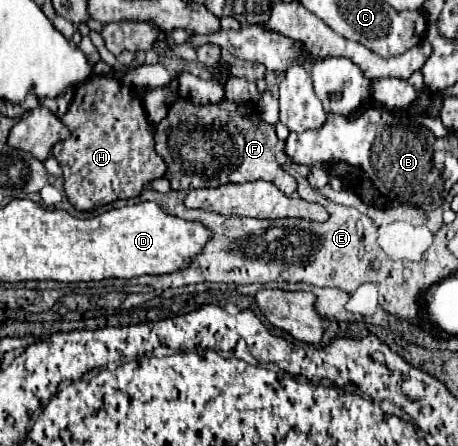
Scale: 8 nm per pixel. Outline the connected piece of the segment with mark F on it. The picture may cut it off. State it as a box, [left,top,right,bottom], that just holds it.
[154,100,296,196]

